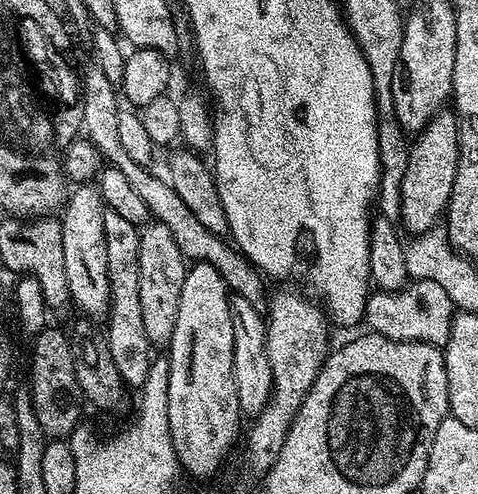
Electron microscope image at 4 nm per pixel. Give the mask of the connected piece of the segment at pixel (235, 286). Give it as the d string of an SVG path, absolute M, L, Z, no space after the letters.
M90 65L90 68L87 69L86 76L82 79L82 87L80 79L80 98L85 138L93 142L109 166L116 167L124 173L124 177L128 178L133 189L149 207L151 218L168 226L182 255L194 263L204 262L213 265L224 277L227 288L231 292L244 297L257 312L265 314L269 310L269 296L267 291L264 291L262 285L264 279L257 268L237 248L228 243L226 245L224 243L226 241L221 236L206 229L206 226L202 225L202 222L194 216L194 213L184 204L184 201L165 178L160 179L152 173L153 170L142 167L125 152L124 145L121 144L120 125L118 124L118 112L120 110L118 99L120 103L120 95L116 90L115 83L108 81L102 68L97 65Z

